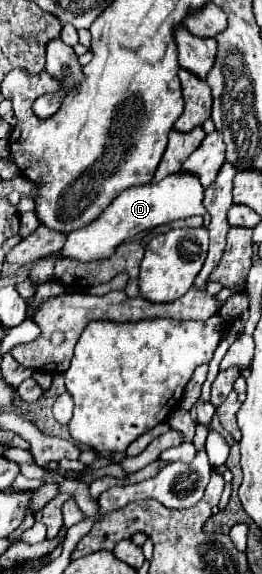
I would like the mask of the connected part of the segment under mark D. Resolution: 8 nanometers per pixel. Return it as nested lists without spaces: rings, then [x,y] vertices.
[[[171,174],[159,184],[147,184],[147,186],[135,186],[127,188],[119,198],[115,198],[97,220],[91,224],[73,230],[67,234],[65,246],[47,258],[37,260],[31,270],[29,270],[29,280],[35,286],[41,286],[45,282],[53,280],[53,268],[59,258],[69,258],[69,260],[79,260],[79,262],[91,262],[91,260],[103,260],[111,258],[117,246],[127,240],[137,236],[139,232],[153,230],[165,222],[179,220],[179,218],[189,218],[189,216],[201,215],[204,218],[204,225],[209,225],[211,217],[203,208],[203,186],[197,176],[191,174]]]

